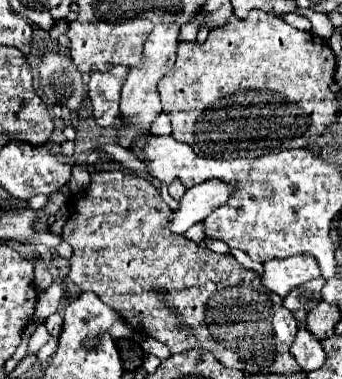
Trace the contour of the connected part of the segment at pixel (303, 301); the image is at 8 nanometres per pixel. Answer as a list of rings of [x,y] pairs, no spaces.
[[[317,279],[317,281],[311,281],[311,283],[305,283],[303,287],[295,287],[295,291],[291,291],[285,299],[283,299],[283,305],[289,309],[289,311],[299,311],[299,309],[311,309],[319,299],[319,289],[323,285],[323,279]]]

